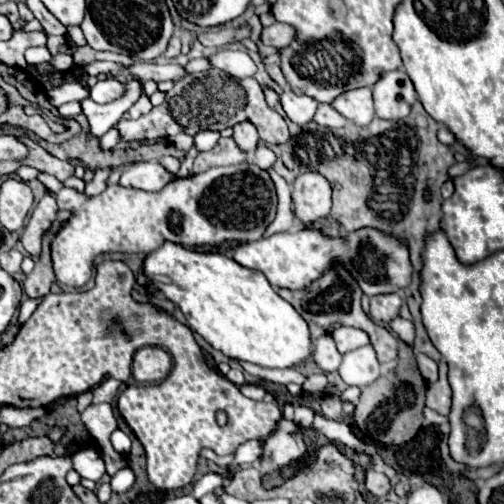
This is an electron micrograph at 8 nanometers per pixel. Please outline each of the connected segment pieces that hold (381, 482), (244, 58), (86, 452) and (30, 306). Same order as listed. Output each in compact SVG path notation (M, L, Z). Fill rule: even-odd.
M372 468L366 470L366 478L364 478L364 484L366 484L366 490L370 494L374 494L376 498L384 498L390 490L390 480L384 476L384 474L378 474L374 472Z
M220 50L218 54L212 54L208 56L210 64L214 68L220 68L232 76L236 76L238 80L240 78L246 78L246 76L254 76L256 72L256 66L252 62L252 58L246 54L246 52L234 52L234 50Z
M84 448L80 452L76 452L72 456L72 462L74 462L74 470L82 476L82 478L90 478L94 482L100 482L102 476L106 474L106 468L104 468L104 460L100 456L98 450L94 448Z
M26 298L22 304L20 304L20 314L18 314L18 322L20 324L24 324L30 316L32 316L32 312L36 310L36 306L40 304L40 300L30 300L30 298Z

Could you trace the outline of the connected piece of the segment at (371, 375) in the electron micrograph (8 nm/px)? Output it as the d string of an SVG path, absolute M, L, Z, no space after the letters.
M362 346L342 356L342 364L338 368L340 378L350 386L368 386L380 376L380 364L376 360L374 348Z

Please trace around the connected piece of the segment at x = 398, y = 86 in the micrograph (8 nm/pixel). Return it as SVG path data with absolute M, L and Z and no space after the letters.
M404 70L384 72L372 92L376 116L382 120L400 120L408 116L416 102L416 90Z

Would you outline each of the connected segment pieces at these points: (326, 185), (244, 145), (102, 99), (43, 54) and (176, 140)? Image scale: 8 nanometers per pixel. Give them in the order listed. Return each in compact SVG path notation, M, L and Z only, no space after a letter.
M306 172L298 176L292 186L294 218L300 224L314 224L316 220L326 218L332 204L330 194L332 186L324 176L316 172Z
M242 122L234 126L234 140L236 140L236 146L246 154L254 152L260 144L260 136L250 122Z
M106 78L106 80L98 82L94 88L90 88L90 98L98 104L112 102L122 94L124 94L124 82L118 82L114 78Z
M46 46L44 47L30 47L26 50L25 59L28 64L39 64L42 62L50 61L52 55Z
M181 132L170 138L170 142L178 149L188 152L194 144L194 139L188 134Z

